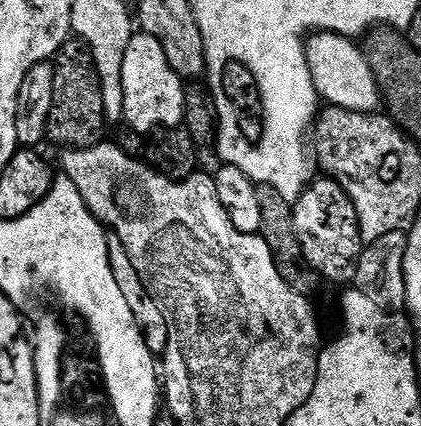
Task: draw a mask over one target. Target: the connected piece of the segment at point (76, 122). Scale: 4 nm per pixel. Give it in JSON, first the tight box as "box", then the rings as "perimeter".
{"box":[47,38,109,148],"perimeter":[[[68,38],[53,60],[53,110],[47,123],[50,143],[68,148],[94,148],[102,145],[103,131],[109,127],[105,114],[105,102],[101,94],[101,82],[95,69],[89,46],[78,38]]]}

